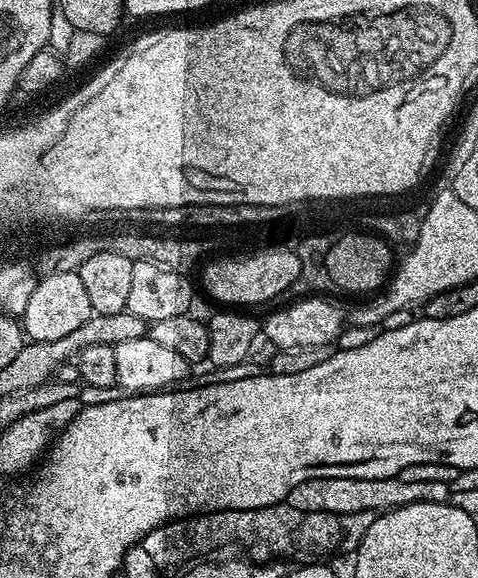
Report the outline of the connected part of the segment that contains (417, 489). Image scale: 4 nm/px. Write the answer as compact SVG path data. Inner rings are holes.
M321 477L308 479L304 483L299 483L297 487L292 487L285 504L296 507L296 511L335 513L340 518L349 519L353 513L378 515L383 511L399 509L402 505L411 505L417 501L449 502L450 495L451 489L448 482L404 483L399 477L385 477L384 479Z

